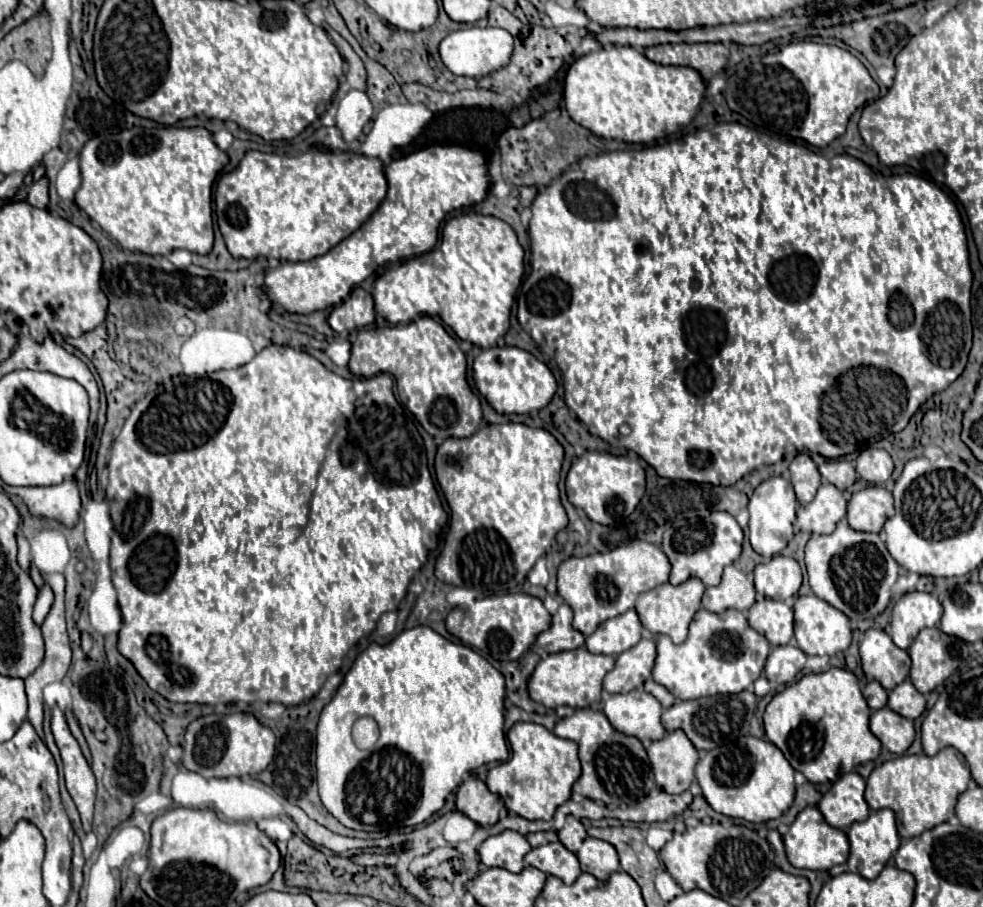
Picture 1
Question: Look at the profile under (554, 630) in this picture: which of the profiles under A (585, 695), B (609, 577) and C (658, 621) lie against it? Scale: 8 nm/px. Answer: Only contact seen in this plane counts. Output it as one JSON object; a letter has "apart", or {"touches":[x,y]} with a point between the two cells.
{"A":{"touches":[564,650]},"B":{"touches":[572,619]},"C":"apart"}

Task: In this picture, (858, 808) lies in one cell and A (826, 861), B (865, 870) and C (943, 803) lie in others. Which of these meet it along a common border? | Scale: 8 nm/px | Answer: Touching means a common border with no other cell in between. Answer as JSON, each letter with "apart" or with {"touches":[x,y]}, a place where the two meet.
{"A":{"touches":[827,821]},"B":{"touches":[858,821]},"C":{"touches":[864,797]}}

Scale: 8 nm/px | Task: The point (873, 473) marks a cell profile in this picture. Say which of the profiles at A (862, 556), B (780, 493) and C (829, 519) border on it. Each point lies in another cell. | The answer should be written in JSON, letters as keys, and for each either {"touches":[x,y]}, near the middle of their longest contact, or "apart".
{"A":"apart","B":"apart","C":"apart"}

